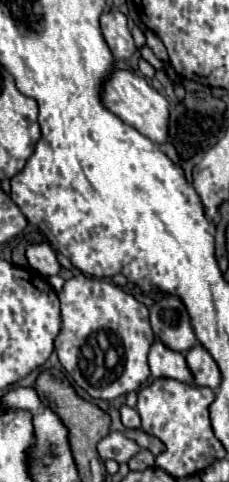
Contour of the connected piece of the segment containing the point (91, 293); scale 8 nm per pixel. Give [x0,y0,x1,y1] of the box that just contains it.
[56,274,154,400]

